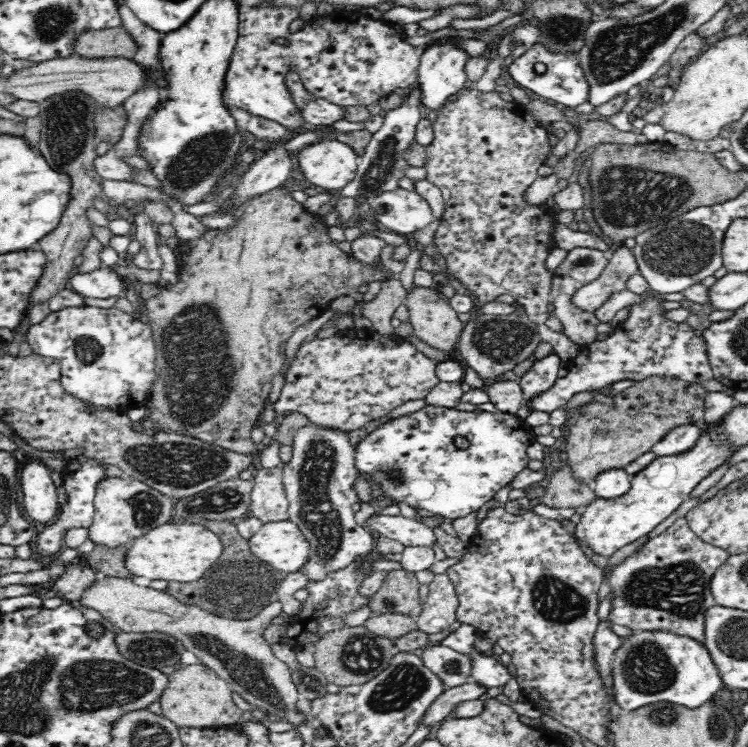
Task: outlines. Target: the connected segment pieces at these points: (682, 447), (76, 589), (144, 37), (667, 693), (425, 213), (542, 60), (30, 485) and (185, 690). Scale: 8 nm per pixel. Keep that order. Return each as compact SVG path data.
M679 424L671 428L651 449L657 456L674 456L690 450L700 436L694 424Z
M74 562L65 564L63 571L53 578L59 596L67 602L78 602L81 592L101 575L90 566L81 566Z
M117 4L117 11L121 18L121 26L126 29L127 34L136 43L137 51L133 59L140 65L144 65L146 69L152 68L152 71L156 67L160 69L160 31L144 24L125 4Z
M668 629L635 630L621 637L621 645L614 650L611 660L611 690L613 702L623 710L633 711L641 706L668 701L688 708L696 708L712 699L715 692L724 687L720 671L709 650L702 641L690 636L668 631Z
M396 187L368 200L373 220L398 235L407 235L428 226L435 218L431 206L414 189Z
M533 41L533 46L528 48L528 52L516 58L508 68L518 86L531 95L536 94L541 98L554 100L570 108L580 106L587 101L589 84L576 54L550 54L543 46Z
M28 459L20 466L23 503L34 524L48 526L61 510L58 492L50 477L51 469L41 461Z
M178 663L168 676L168 684L159 696L161 714L175 725L204 728L234 725L240 721L242 711L232 701L231 686L205 664Z

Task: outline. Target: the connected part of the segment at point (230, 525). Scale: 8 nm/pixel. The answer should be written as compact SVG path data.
M204 520L201 525L221 540L222 552L198 582L168 582L168 592L172 596L183 604L198 606L214 616L220 615L229 619L249 619L268 604L279 601L277 590L285 574L260 560L250 550L248 541L238 531L237 521Z

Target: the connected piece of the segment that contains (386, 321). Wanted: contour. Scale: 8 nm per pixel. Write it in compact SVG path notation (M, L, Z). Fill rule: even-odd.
M400 279L381 281L381 289L372 302L365 302L363 316L374 322L374 330L382 334L392 334L394 328L390 326L394 312L402 306L407 295L406 288Z

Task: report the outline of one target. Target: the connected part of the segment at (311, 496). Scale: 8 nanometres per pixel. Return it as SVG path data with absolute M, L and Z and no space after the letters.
M312 422L298 428L292 441L292 460L282 470L282 480L289 502L289 519L300 529L309 544L306 562L299 568L307 582L322 582L352 562L375 555L372 532L354 519L350 506L358 501L352 482L358 471L354 469L354 445L348 431L324 427Z

